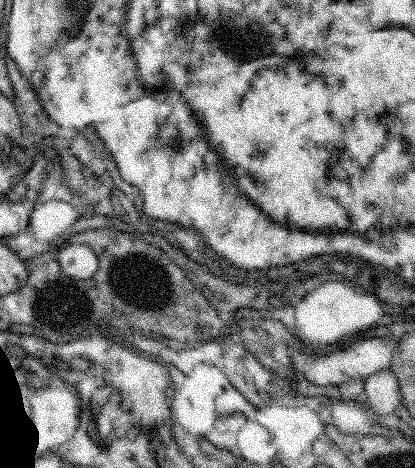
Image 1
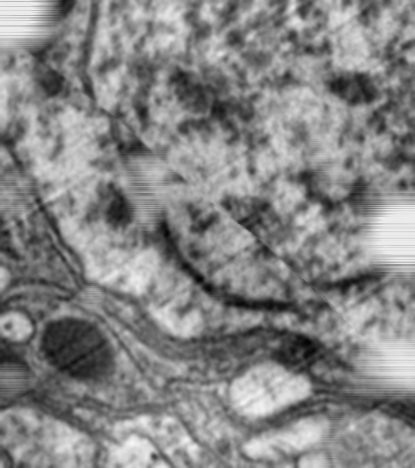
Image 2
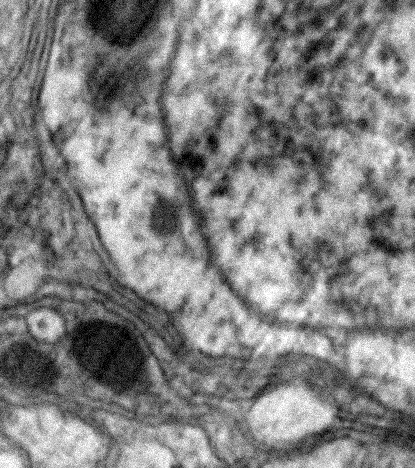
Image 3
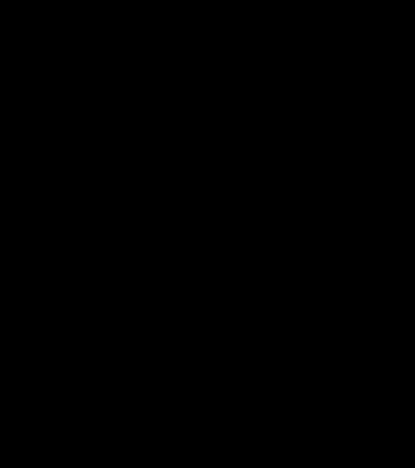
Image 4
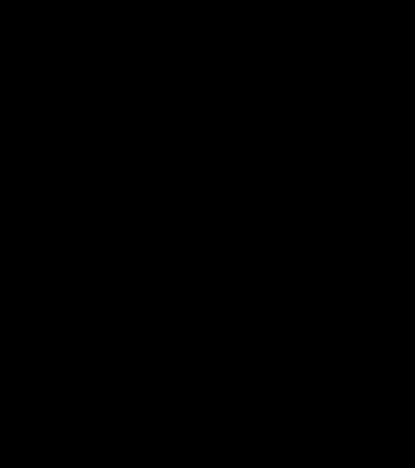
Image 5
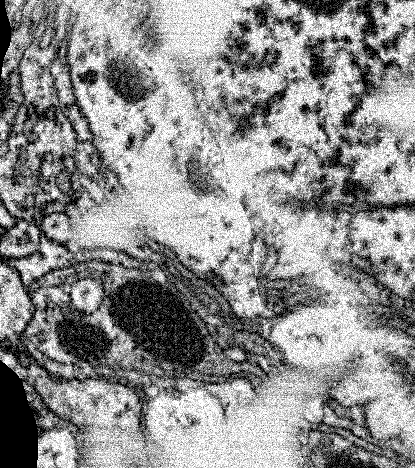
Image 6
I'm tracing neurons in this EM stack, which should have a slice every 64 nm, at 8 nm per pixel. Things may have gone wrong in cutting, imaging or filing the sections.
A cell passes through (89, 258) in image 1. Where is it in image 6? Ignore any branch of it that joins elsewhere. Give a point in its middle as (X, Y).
(86, 295)

